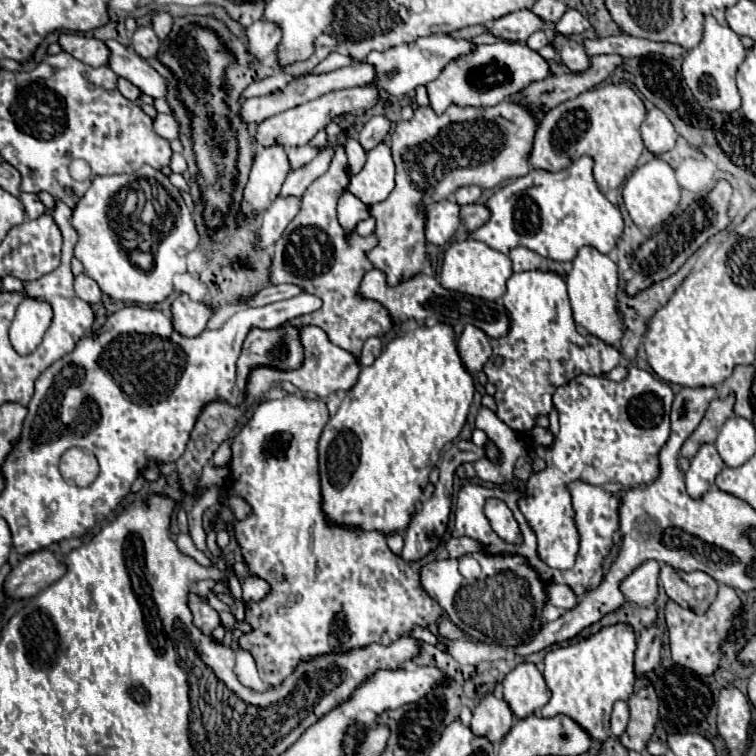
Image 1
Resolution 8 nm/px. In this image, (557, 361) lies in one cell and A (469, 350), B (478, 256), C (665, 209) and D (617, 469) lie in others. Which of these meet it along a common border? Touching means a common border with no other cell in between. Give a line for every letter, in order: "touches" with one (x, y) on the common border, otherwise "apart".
A: touches (491, 348)
B: touches (505, 285)
C: apart
D: touches (568, 381)

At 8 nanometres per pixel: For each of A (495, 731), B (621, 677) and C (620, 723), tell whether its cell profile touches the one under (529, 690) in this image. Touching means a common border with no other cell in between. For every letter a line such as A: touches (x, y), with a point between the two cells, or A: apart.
A: touches (509, 706)
B: touches (547, 687)
C: apart

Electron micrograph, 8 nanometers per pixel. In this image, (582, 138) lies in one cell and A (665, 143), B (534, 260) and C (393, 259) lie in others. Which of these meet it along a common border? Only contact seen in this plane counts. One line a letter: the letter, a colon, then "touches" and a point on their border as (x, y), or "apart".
A: touches (640, 131)
B: apart
C: touches (532, 146)

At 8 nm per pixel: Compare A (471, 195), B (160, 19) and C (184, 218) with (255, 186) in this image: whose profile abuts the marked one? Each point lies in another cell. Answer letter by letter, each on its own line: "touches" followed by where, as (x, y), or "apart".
A: apart
B: apart
C: apart

